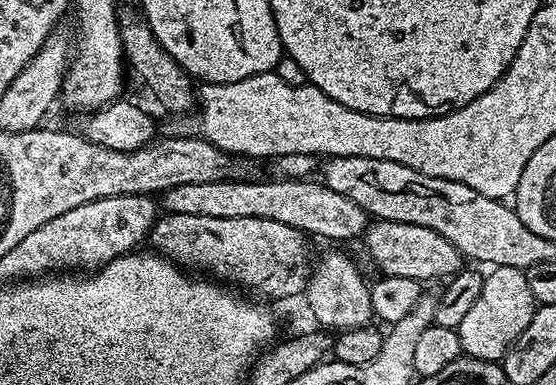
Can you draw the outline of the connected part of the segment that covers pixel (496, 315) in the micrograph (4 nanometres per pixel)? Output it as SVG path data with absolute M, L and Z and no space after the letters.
M501 265L489 268L482 283L482 292L460 324L458 332L461 350L474 359L503 362L514 339L518 339L518 335L526 331L530 319L534 319L537 308L534 294L530 292L530 283L526 283L524 270Z

